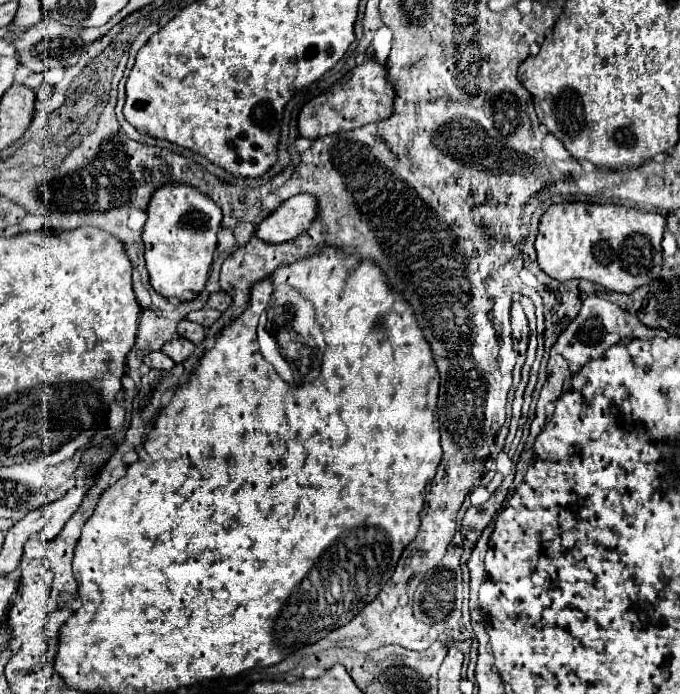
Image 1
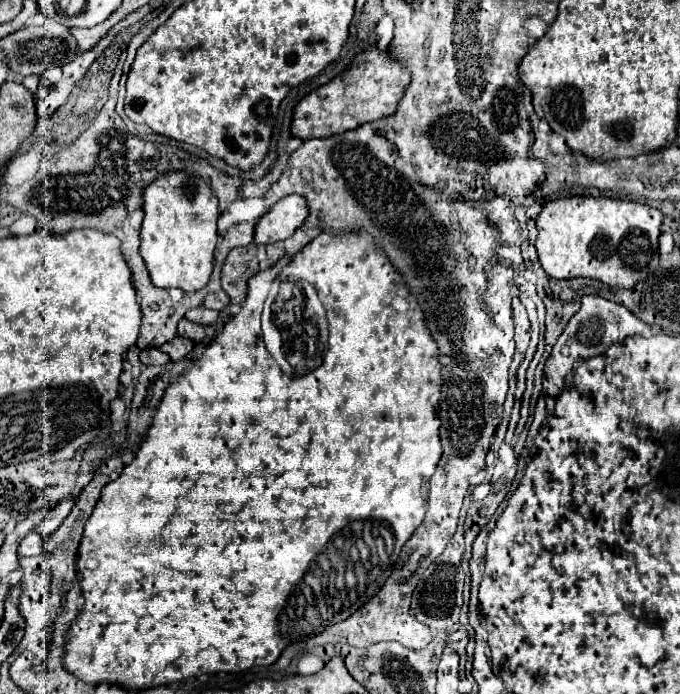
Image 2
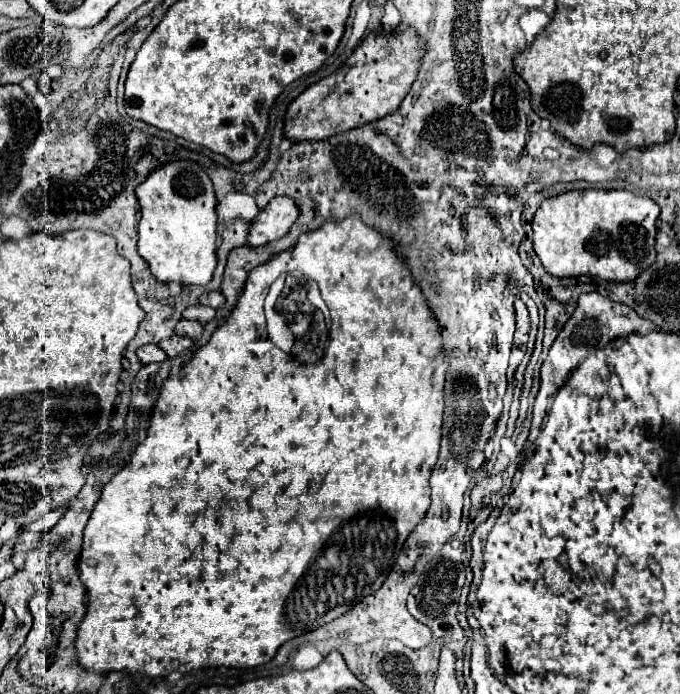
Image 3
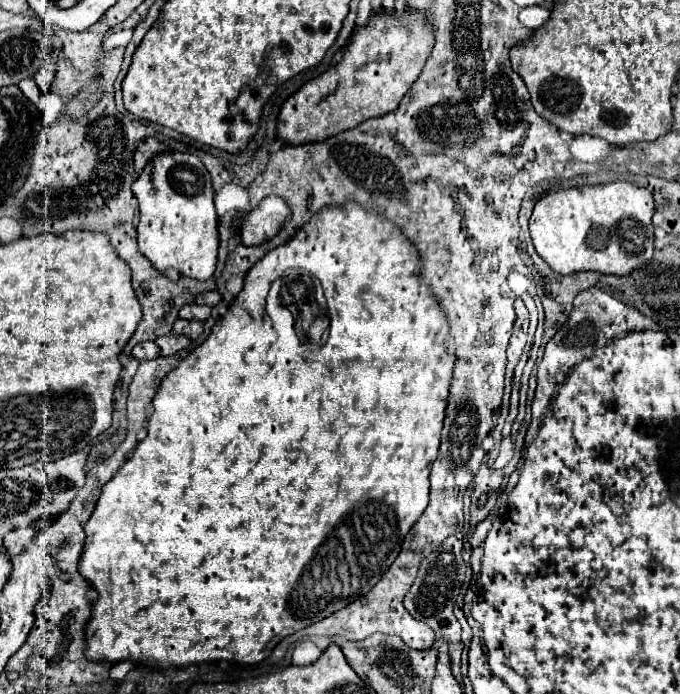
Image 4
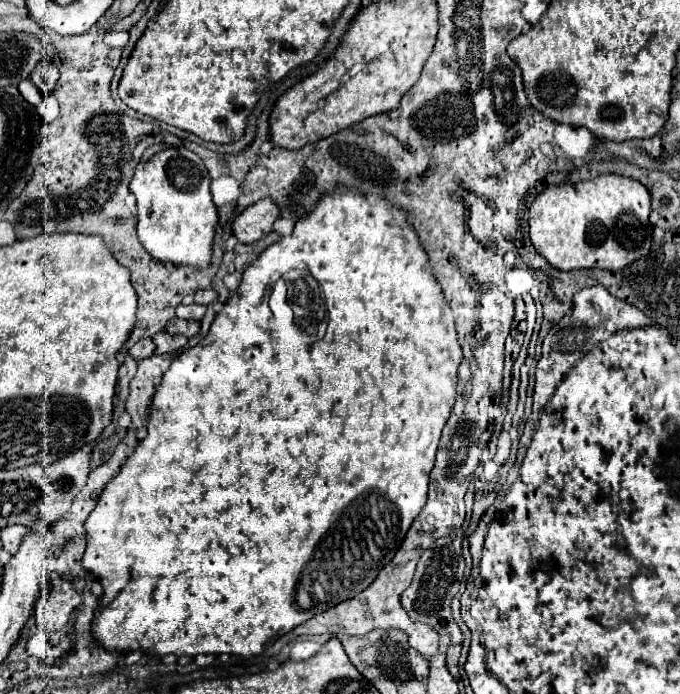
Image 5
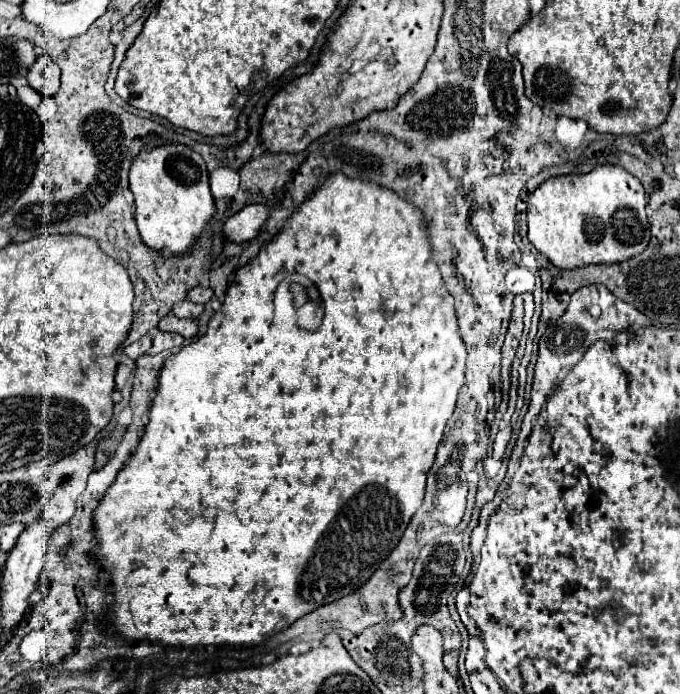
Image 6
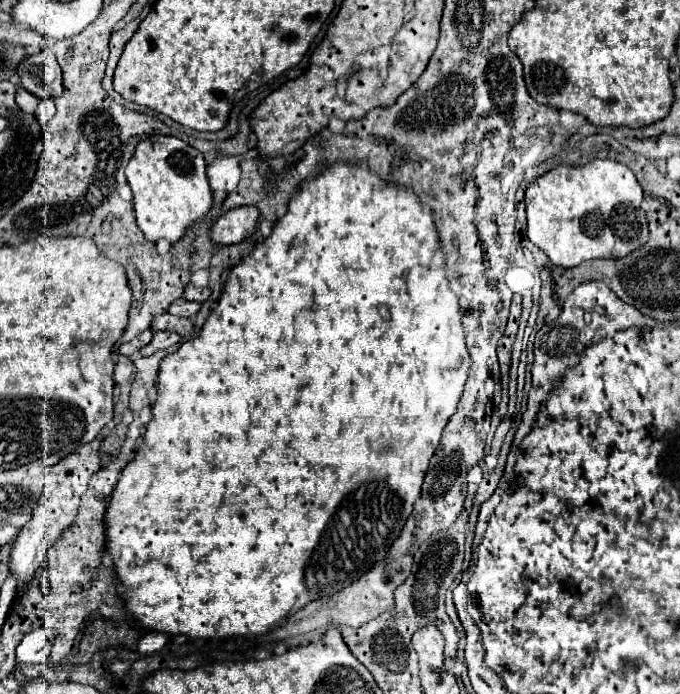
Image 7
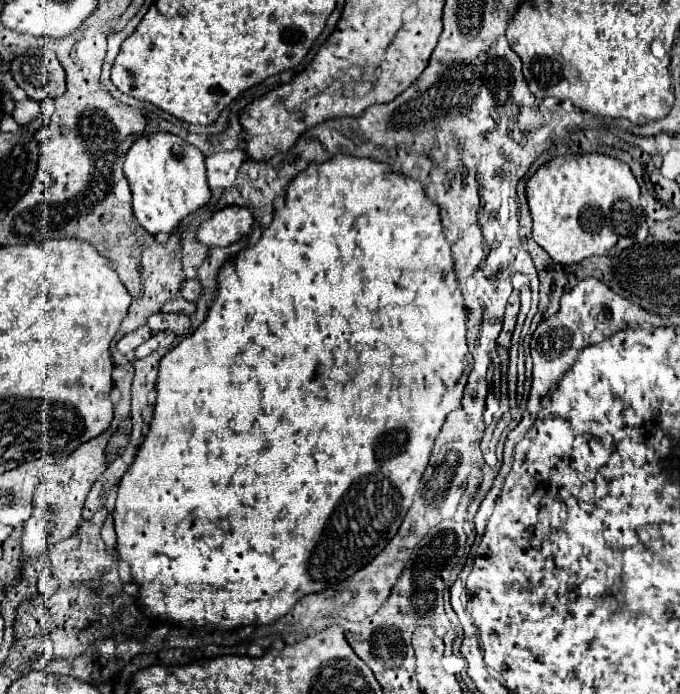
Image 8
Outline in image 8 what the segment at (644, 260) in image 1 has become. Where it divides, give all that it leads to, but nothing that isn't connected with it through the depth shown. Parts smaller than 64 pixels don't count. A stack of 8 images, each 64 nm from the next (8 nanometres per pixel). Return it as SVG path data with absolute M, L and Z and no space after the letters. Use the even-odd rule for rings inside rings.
M606 154L554 156L528 180L526 198L534 222L532 238L560 264L576 264L588 256L614 256L648 236L634 174L626 162Z

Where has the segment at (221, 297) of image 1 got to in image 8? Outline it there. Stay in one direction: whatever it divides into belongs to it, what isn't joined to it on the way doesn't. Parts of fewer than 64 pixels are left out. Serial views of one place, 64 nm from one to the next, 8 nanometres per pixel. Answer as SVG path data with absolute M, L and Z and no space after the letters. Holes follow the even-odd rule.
M184 280L182 286L180 286L180 296L190 300L190 302L196 302L198 296L200 296L200 282L198 280Z

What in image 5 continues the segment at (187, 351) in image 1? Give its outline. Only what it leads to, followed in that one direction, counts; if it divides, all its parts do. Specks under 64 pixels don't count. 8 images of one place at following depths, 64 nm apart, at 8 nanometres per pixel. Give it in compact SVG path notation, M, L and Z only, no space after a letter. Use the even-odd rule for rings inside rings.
M160 332L160 334L156 334L152 340L154 340L154 344L156 344L154 354L178 352L178 350L182 350L182 348L186 346L186 342L188 342L184 336L172 336L172 334L168 334L168 332Z

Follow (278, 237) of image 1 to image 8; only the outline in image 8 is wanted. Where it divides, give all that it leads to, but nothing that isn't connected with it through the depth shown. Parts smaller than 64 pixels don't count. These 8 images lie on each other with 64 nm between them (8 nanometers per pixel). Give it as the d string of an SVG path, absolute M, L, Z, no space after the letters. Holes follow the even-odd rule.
M226 206L196 228L196 240L204 246L228 246L250 232L252 212L242 206Z

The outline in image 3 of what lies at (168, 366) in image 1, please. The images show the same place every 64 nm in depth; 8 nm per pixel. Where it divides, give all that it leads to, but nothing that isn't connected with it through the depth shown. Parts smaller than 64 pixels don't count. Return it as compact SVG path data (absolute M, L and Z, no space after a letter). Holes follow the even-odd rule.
M148 344L148 346L138 348L138 350L136 350L136 356L140 358L140 362L142 362L142 364L150 364L150 362L166 360L164 352L162 352L158 346L154 346L154 344Z

